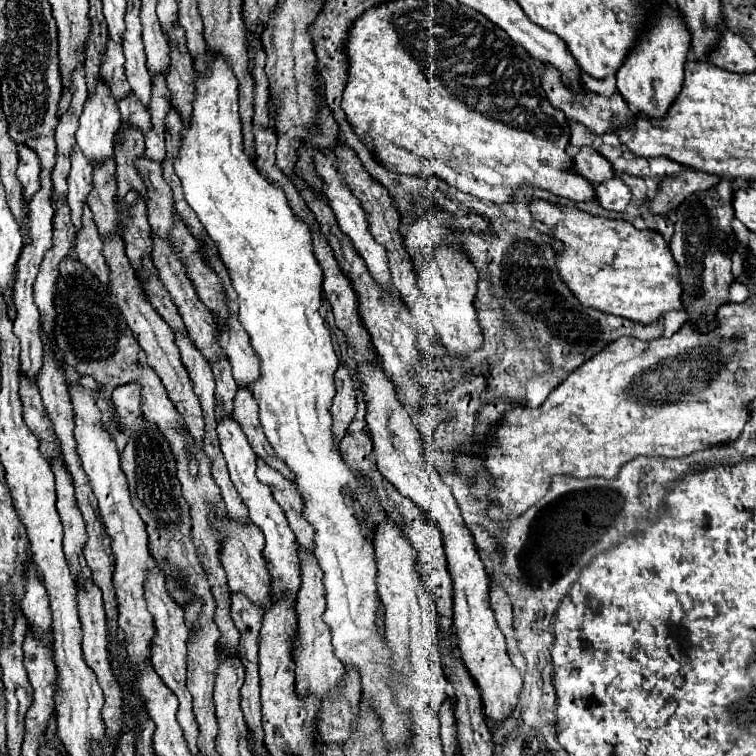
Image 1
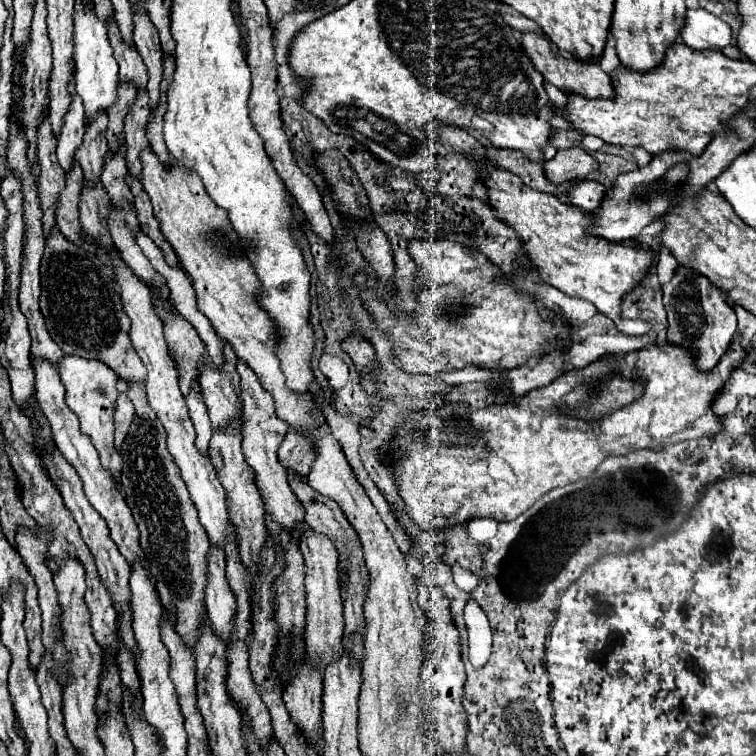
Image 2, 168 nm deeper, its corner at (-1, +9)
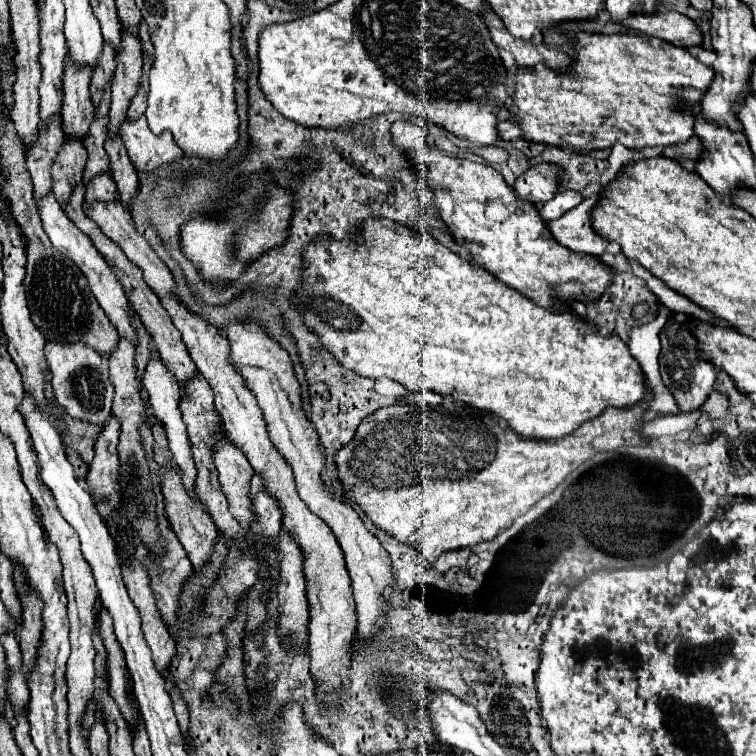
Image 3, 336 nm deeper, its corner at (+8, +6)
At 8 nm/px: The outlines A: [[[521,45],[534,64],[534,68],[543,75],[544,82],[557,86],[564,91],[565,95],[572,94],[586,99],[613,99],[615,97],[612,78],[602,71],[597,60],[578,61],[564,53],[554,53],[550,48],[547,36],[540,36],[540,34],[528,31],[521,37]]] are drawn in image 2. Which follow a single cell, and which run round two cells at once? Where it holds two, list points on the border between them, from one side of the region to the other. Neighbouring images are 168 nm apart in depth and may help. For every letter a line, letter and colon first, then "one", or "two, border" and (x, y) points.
A: one

